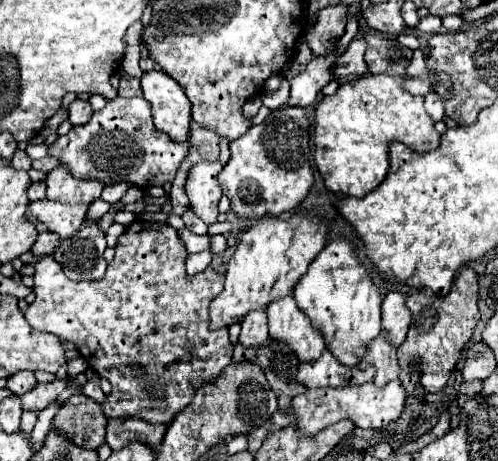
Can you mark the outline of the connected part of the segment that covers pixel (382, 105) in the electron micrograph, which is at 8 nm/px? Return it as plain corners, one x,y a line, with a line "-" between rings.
363,75
337,89
335,95
323,97
315,109
315,163
321,171
325,185
335,193
345,193
353,197
363,197
373,191
389,173
389,145
391,141
401,141
418,153
439,147
441,135
435,131
435,121
423,109
423,97
411,95
403,83
407,75

